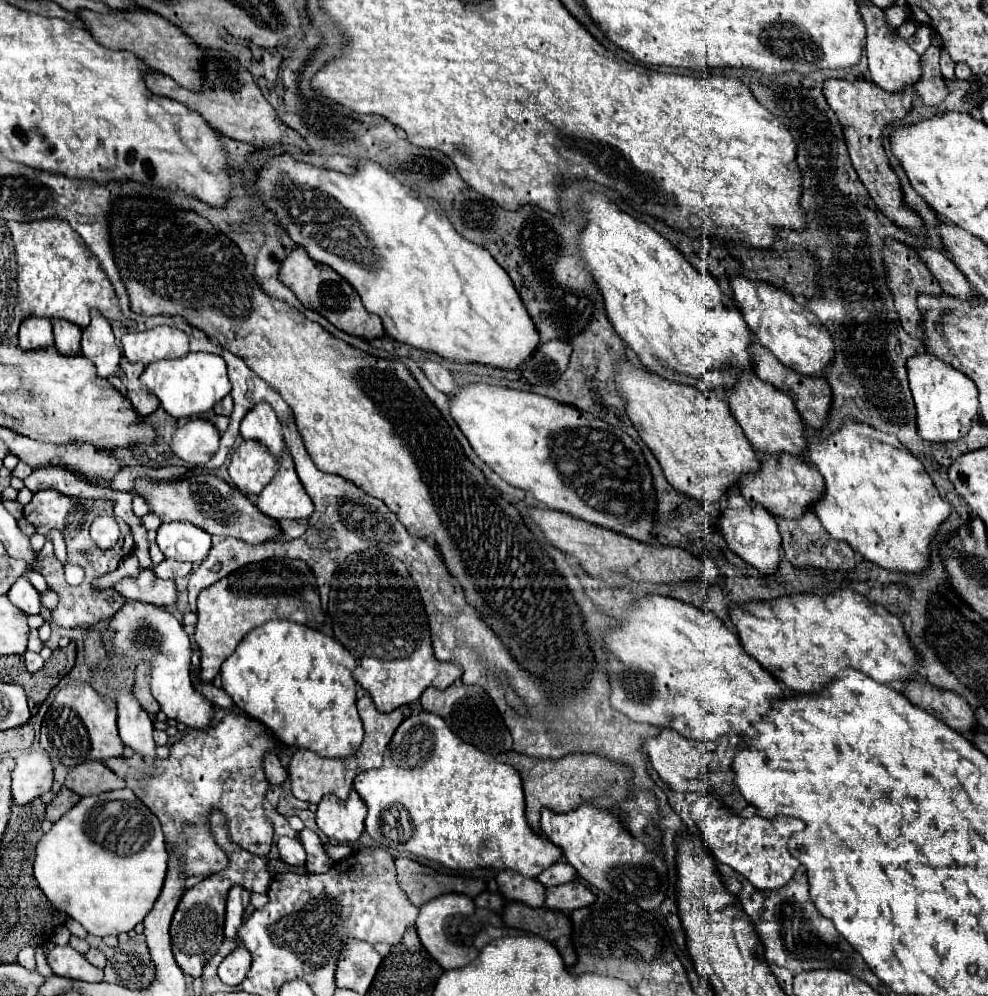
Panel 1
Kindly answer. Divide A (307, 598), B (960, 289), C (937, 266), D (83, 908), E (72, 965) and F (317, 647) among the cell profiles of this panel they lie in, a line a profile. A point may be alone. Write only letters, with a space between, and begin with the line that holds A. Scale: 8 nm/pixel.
A
B C
D
E
F

